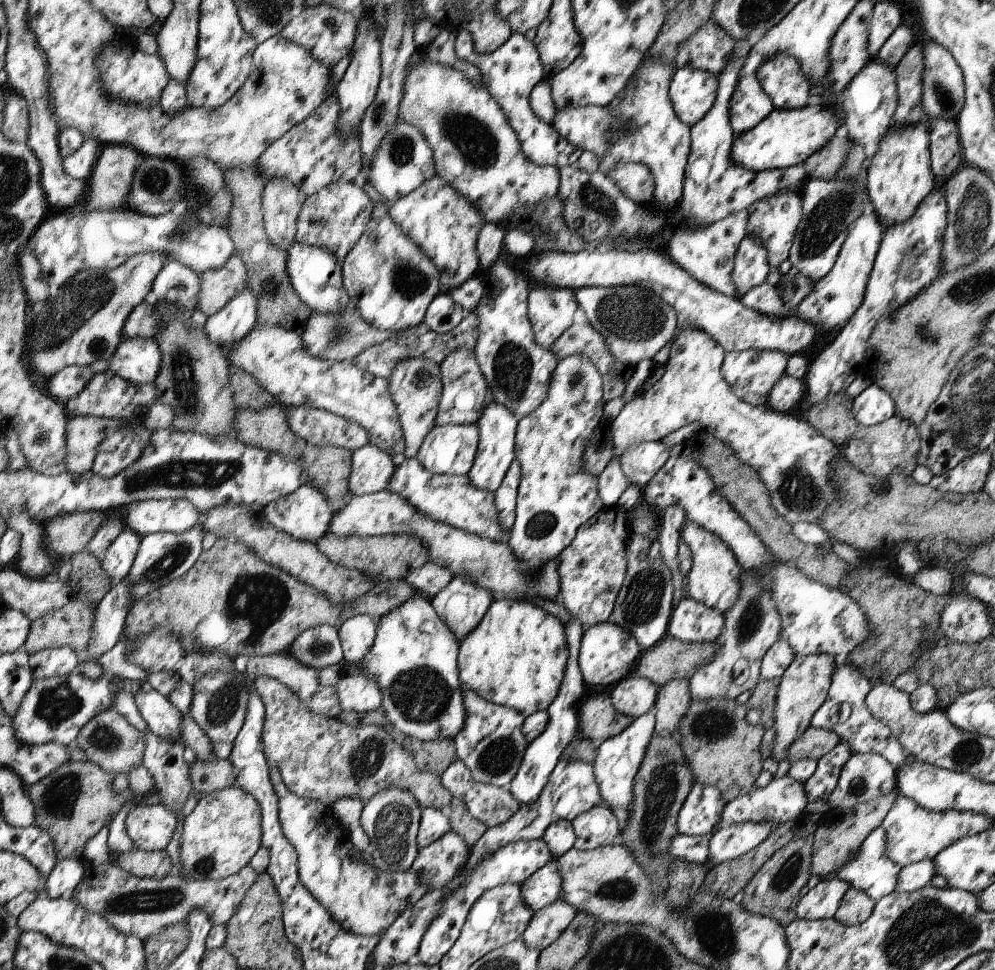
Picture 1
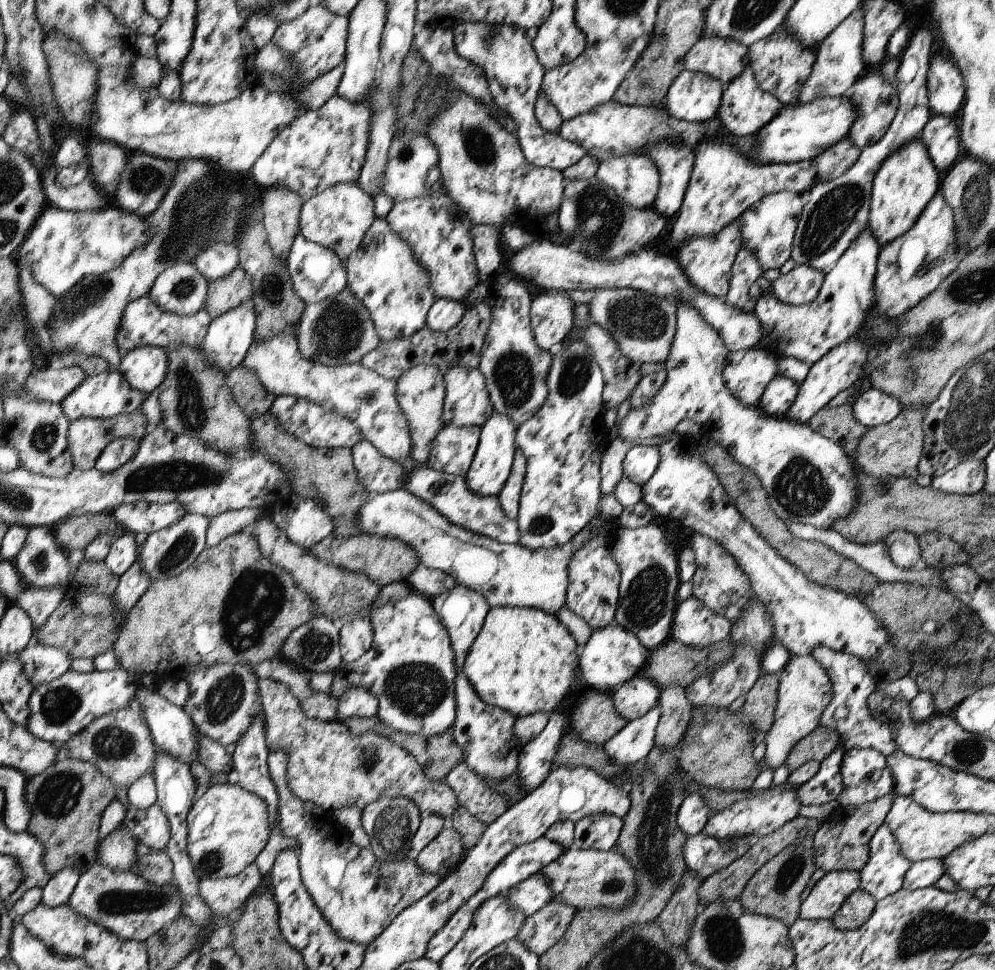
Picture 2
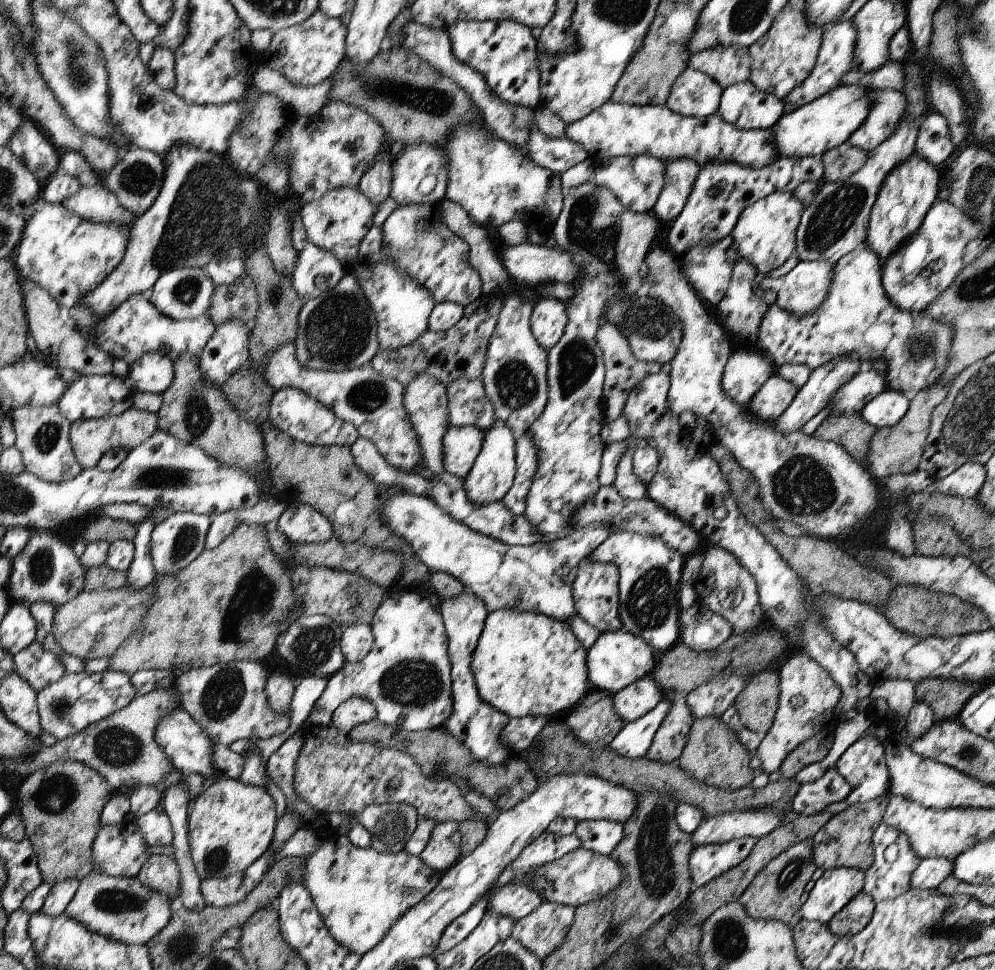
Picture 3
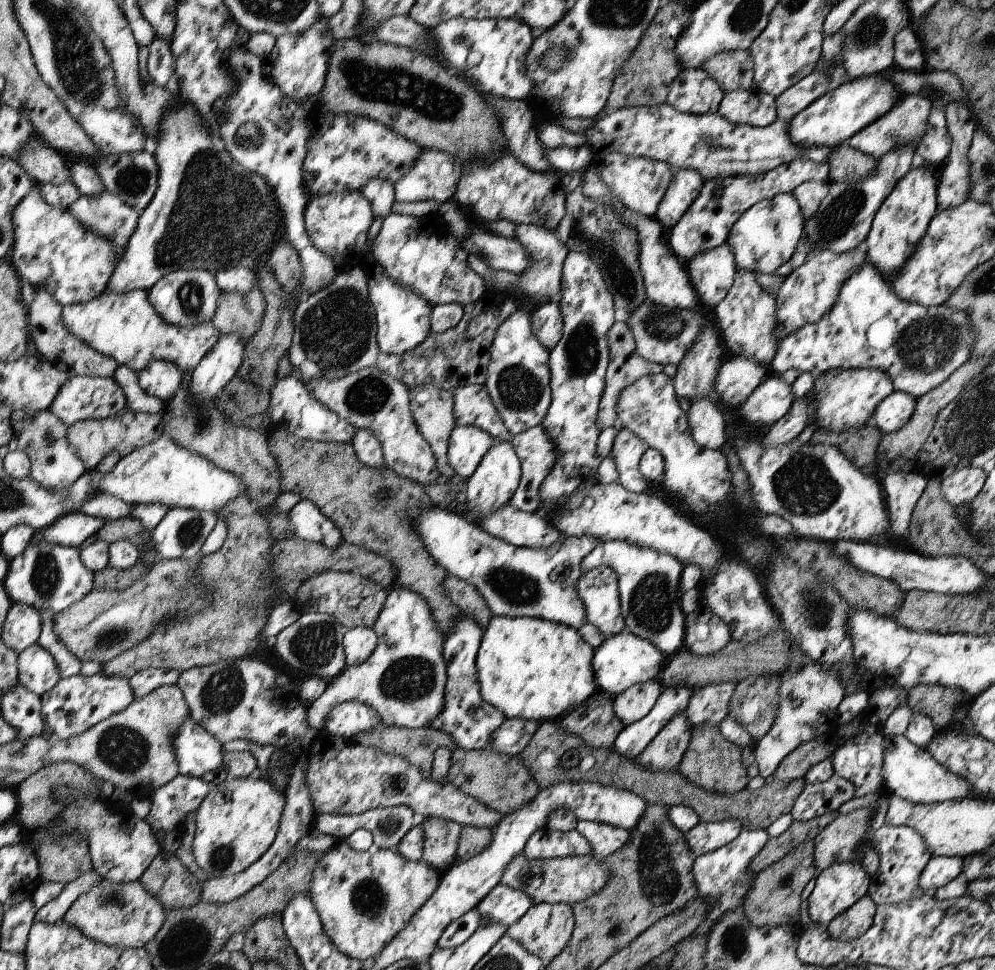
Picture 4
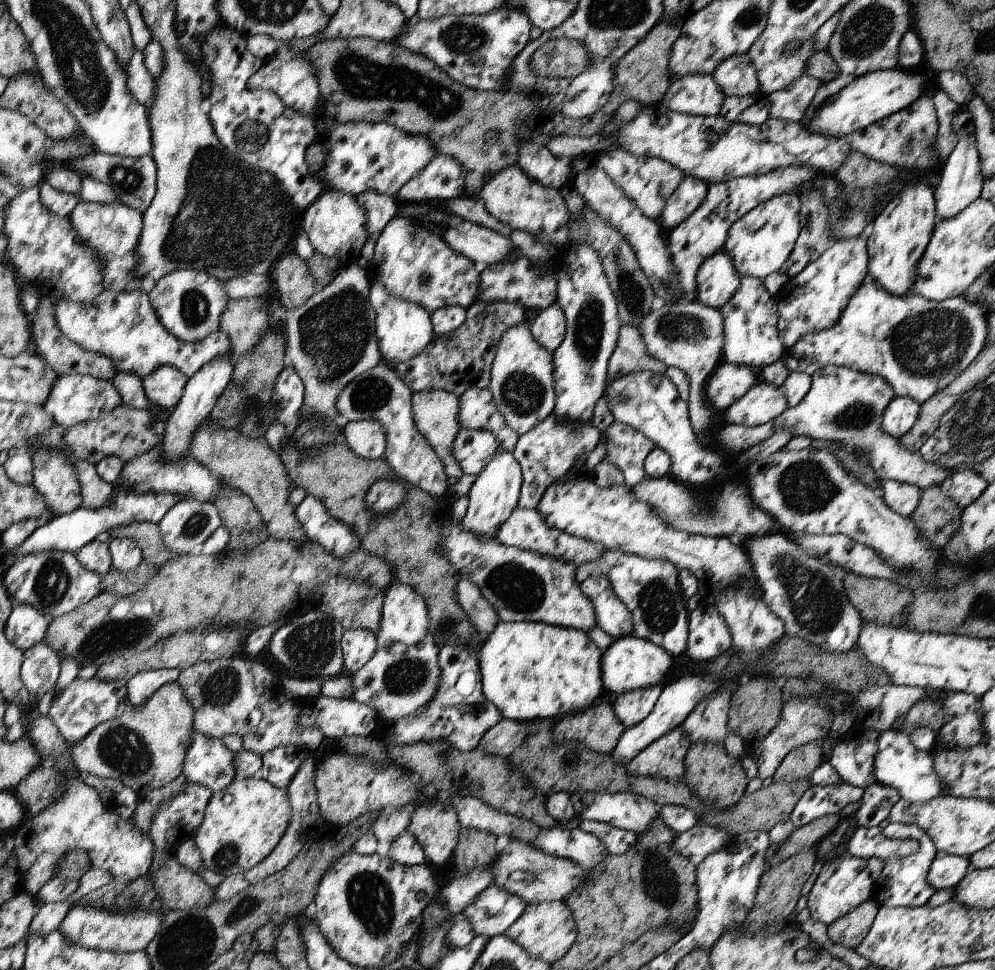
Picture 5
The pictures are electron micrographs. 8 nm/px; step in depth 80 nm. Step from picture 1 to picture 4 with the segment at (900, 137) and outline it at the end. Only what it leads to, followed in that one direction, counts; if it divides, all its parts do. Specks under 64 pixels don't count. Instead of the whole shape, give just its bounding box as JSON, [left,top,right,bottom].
[865,166,938,283]

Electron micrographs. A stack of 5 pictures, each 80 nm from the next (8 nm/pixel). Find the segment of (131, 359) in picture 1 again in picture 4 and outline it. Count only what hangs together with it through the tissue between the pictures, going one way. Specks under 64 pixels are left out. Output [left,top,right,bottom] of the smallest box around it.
[138,360,184,403]

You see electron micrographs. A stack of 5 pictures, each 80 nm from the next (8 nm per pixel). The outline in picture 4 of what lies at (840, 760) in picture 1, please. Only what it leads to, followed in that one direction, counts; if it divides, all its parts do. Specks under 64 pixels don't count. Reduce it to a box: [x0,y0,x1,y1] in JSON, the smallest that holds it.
[792,774,855,822]

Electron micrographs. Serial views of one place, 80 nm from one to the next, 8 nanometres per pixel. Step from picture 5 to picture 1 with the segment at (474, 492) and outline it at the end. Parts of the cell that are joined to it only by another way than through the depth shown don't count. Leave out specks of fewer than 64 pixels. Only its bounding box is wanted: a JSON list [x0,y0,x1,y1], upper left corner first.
[468,397,518,492]

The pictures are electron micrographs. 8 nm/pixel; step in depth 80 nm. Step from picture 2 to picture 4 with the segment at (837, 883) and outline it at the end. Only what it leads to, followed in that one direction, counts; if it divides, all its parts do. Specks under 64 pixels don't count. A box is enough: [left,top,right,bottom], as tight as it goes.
[808,862,870,926]

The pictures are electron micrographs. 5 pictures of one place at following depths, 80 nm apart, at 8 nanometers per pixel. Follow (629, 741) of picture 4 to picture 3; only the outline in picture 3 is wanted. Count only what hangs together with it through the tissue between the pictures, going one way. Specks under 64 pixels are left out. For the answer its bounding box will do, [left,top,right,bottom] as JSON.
[609,695,670,758]

